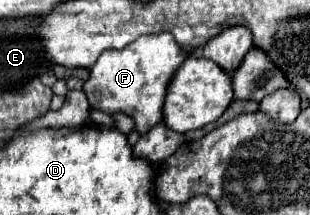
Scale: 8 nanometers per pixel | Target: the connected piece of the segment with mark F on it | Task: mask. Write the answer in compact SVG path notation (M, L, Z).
M170 33L144 35L120 51L104 51L96 65L90 69L88 81L84 83L84 93L90 101L90 107L104 113L124 111L136 121L136 127L142 135L148 133L148 129L152 129L164 117L162 111L170 77L176 75L178 67L190 55L194 55L194 51L180 49Z

